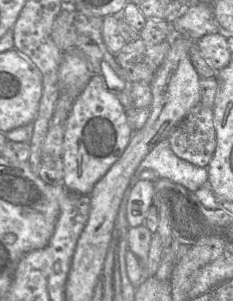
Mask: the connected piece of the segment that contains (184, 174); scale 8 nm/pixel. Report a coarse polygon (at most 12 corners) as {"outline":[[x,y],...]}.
{"outline":[[160,141],[137,168],[151,169],[192,192],[208,185],[207,168]]}

